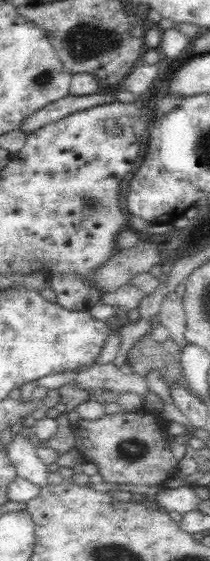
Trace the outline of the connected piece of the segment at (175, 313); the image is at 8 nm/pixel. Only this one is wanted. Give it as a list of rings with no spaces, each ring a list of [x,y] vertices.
[[[176,292],[168,294],[162,302],[158,322],[168,329],[169,338],[183,349],[189,342],[185,339],[185,311],[183,300]]]

